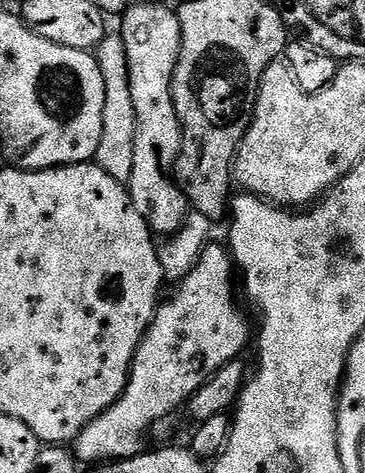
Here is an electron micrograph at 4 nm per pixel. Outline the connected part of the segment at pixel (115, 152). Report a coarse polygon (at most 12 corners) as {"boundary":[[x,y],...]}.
{"boundary":[[103,37],[105,118],[94,163],[126,182],[133,170],[135,110],[125,42]]}

